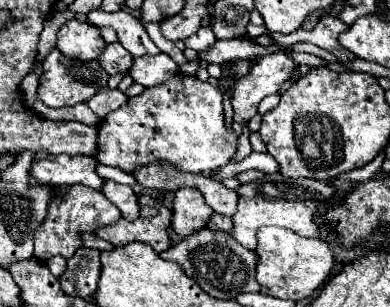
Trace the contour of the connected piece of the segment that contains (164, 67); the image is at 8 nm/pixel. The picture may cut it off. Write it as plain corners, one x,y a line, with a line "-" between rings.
166,53
156,57
134,57
134,65
130,69
132,79
144,87
156,87
176,73
180,73
180,67

